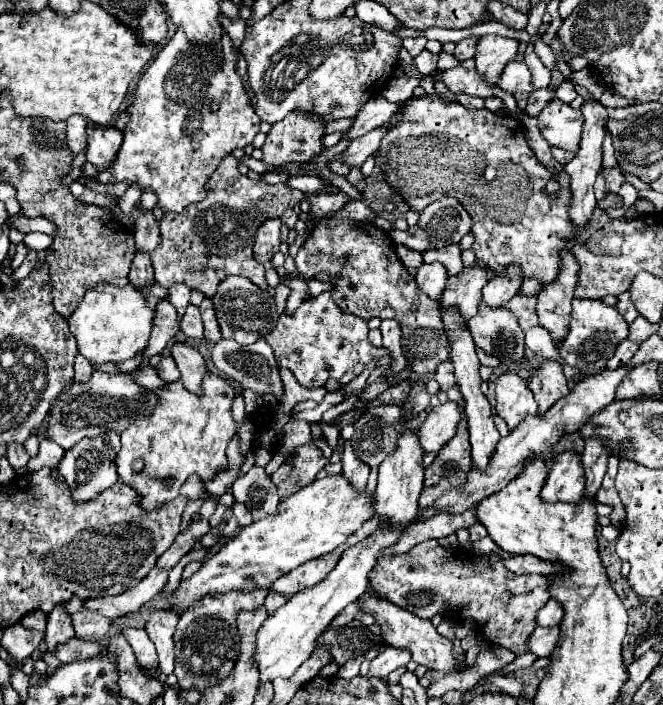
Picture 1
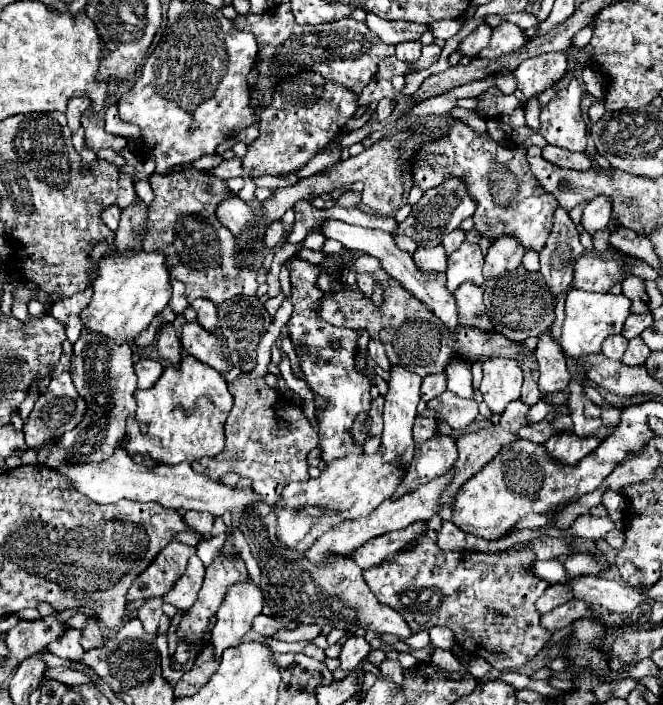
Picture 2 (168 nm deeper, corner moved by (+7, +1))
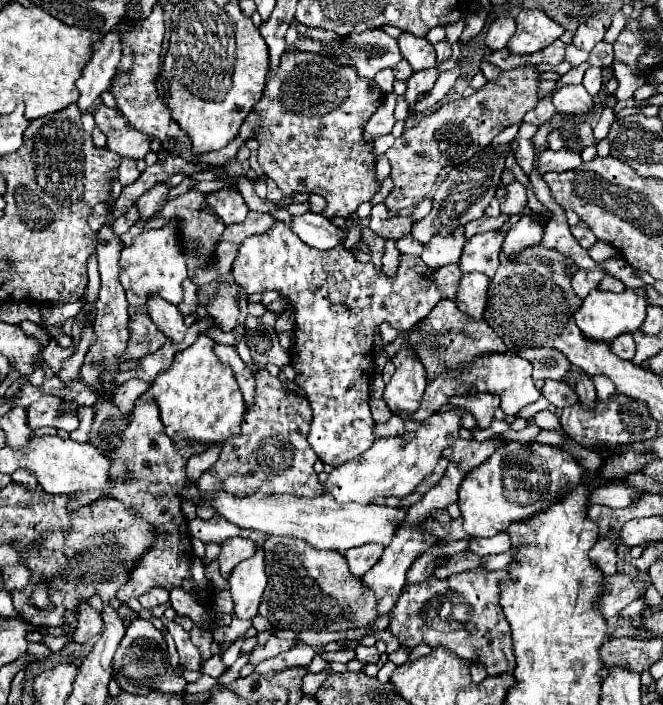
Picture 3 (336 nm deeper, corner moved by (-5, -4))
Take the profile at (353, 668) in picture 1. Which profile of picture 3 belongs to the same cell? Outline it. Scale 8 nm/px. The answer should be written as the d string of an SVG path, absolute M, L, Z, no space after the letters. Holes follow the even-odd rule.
M358 645L358 647L356 647L356 659L358 659L362 665L378 663L378 661L380 661L380 653L376 651L376 647L364 647L364 645Z

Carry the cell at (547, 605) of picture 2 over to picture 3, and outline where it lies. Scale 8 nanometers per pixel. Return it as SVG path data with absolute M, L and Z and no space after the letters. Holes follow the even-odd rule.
M610 533L608 537L604 537L602 541L598 541L592 547L590 559L594 561L594 565L598 565L598 569L604 575L616 575L618 567L616 567L616 545L618 545L618 533Z

